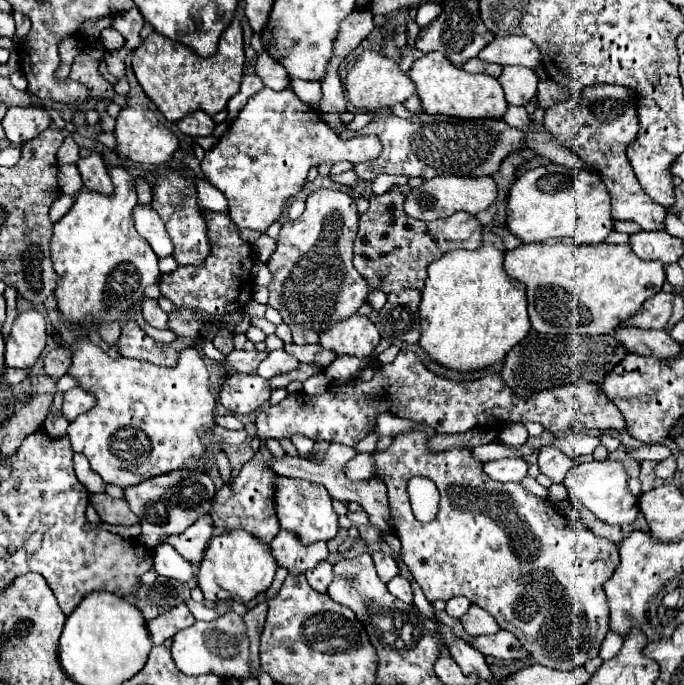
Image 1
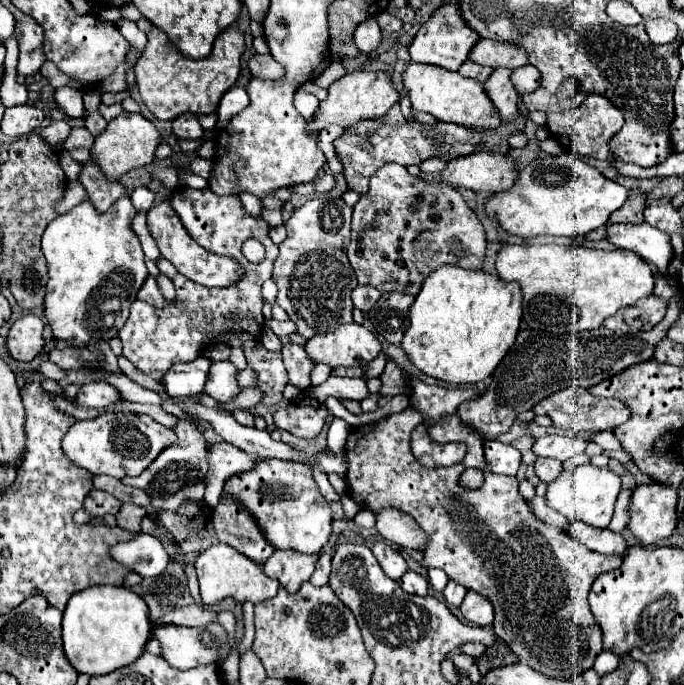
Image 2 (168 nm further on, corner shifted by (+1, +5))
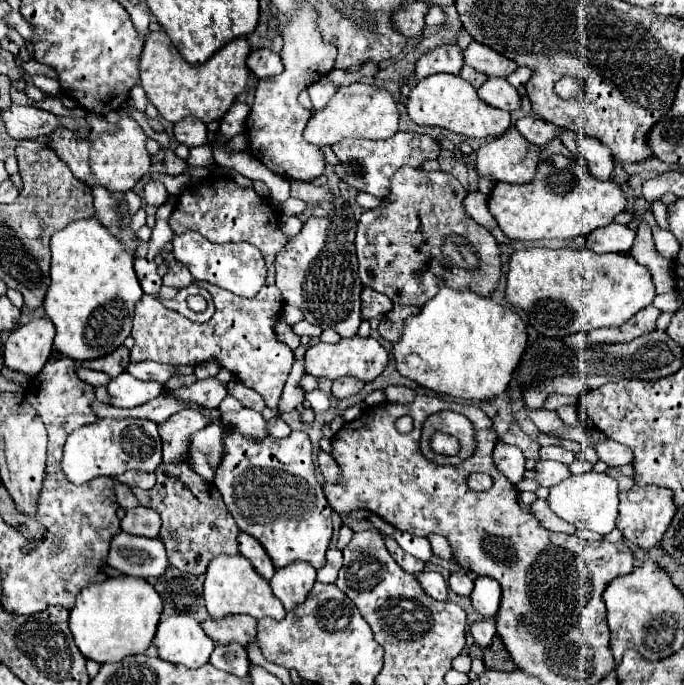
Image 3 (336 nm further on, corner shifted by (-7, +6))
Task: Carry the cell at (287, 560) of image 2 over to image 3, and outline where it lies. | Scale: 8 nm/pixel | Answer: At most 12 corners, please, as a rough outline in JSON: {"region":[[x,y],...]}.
{"region":[[309,562],[277,568],[269,584],[285,610],[313,588]]}

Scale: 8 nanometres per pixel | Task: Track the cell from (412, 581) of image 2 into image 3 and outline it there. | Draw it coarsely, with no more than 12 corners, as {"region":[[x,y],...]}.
{"region":[[423,570],[417,582],[431,598],[447,600],[447,582],[439,572]]}

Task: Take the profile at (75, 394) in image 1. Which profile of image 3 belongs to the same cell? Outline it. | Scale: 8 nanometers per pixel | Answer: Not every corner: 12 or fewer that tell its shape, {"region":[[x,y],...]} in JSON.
{"region":[[129,372],[111,378],[111,406],[141,406],[163,392],[159,382],[143,382]]}

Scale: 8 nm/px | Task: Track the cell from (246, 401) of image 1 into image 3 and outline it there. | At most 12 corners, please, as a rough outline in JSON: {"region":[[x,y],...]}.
{"region":[[217,378],[197,380],[169,394],[217,408],[227,384]]}

